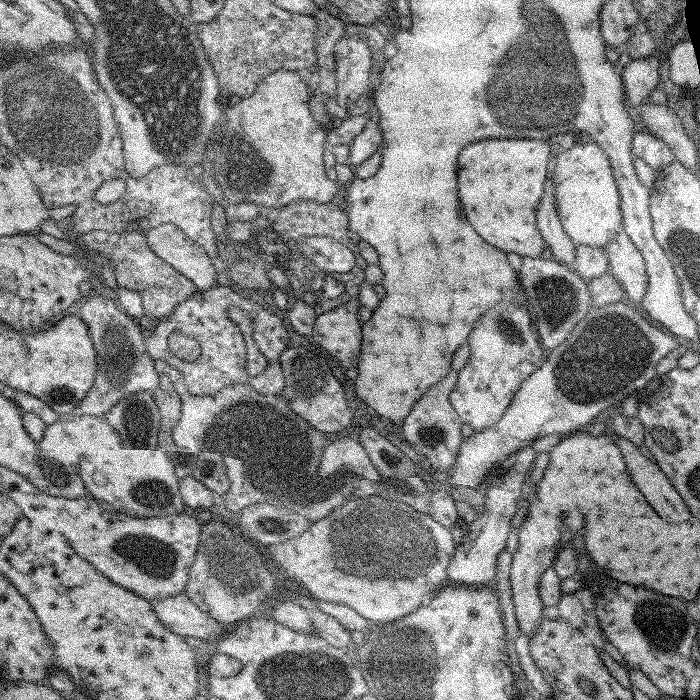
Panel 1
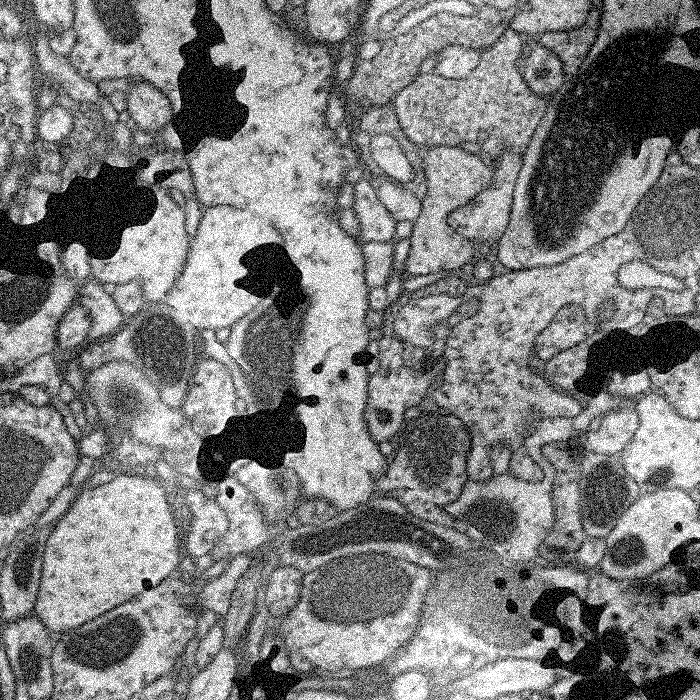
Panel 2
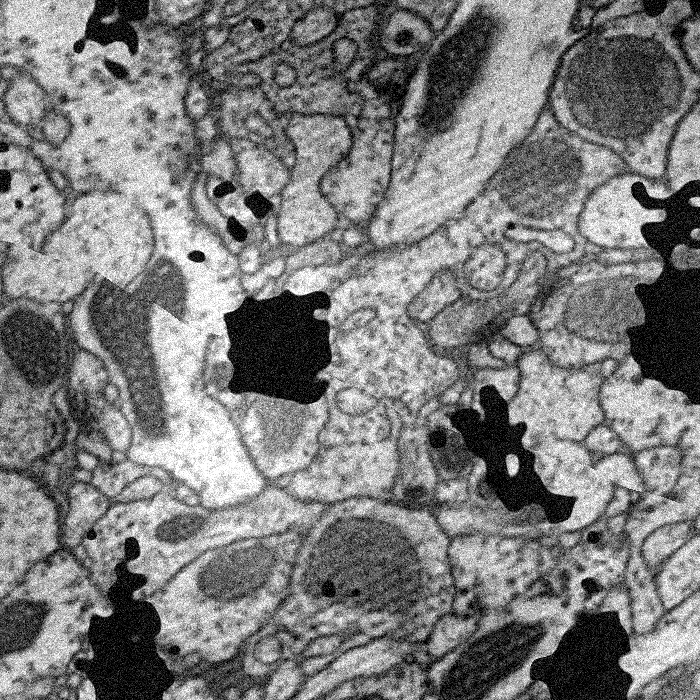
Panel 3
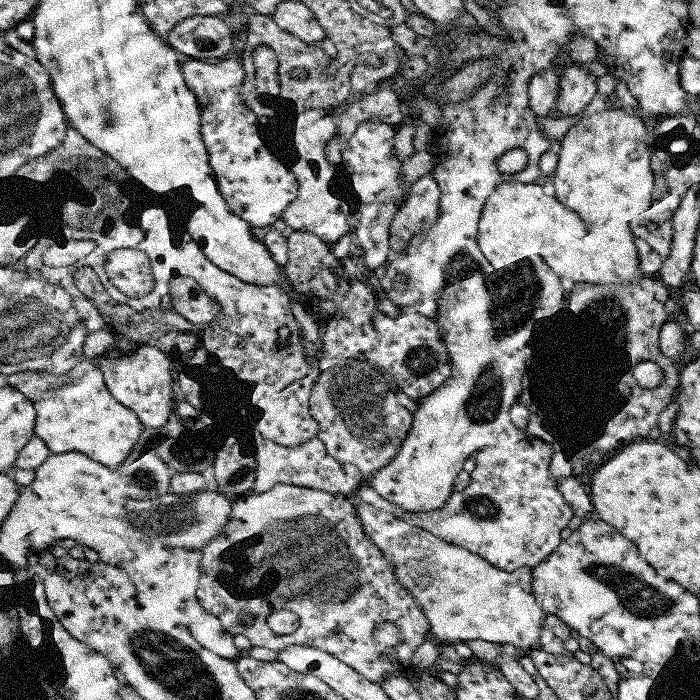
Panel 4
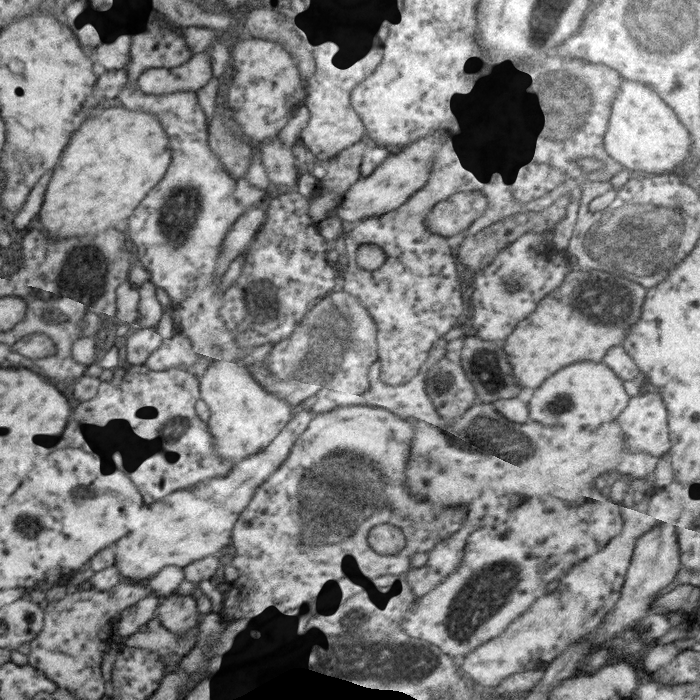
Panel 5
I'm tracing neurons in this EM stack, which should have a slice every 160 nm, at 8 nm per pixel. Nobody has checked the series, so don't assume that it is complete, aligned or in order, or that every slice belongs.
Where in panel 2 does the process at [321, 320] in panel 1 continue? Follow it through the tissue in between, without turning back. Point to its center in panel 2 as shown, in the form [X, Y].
[390, 392]

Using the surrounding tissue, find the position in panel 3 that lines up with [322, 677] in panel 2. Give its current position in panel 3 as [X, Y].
[219, 656]

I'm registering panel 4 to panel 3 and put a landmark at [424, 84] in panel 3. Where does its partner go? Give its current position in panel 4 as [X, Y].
[178, 88]

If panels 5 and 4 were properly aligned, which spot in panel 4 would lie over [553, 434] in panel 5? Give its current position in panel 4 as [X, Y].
[145, 502]

